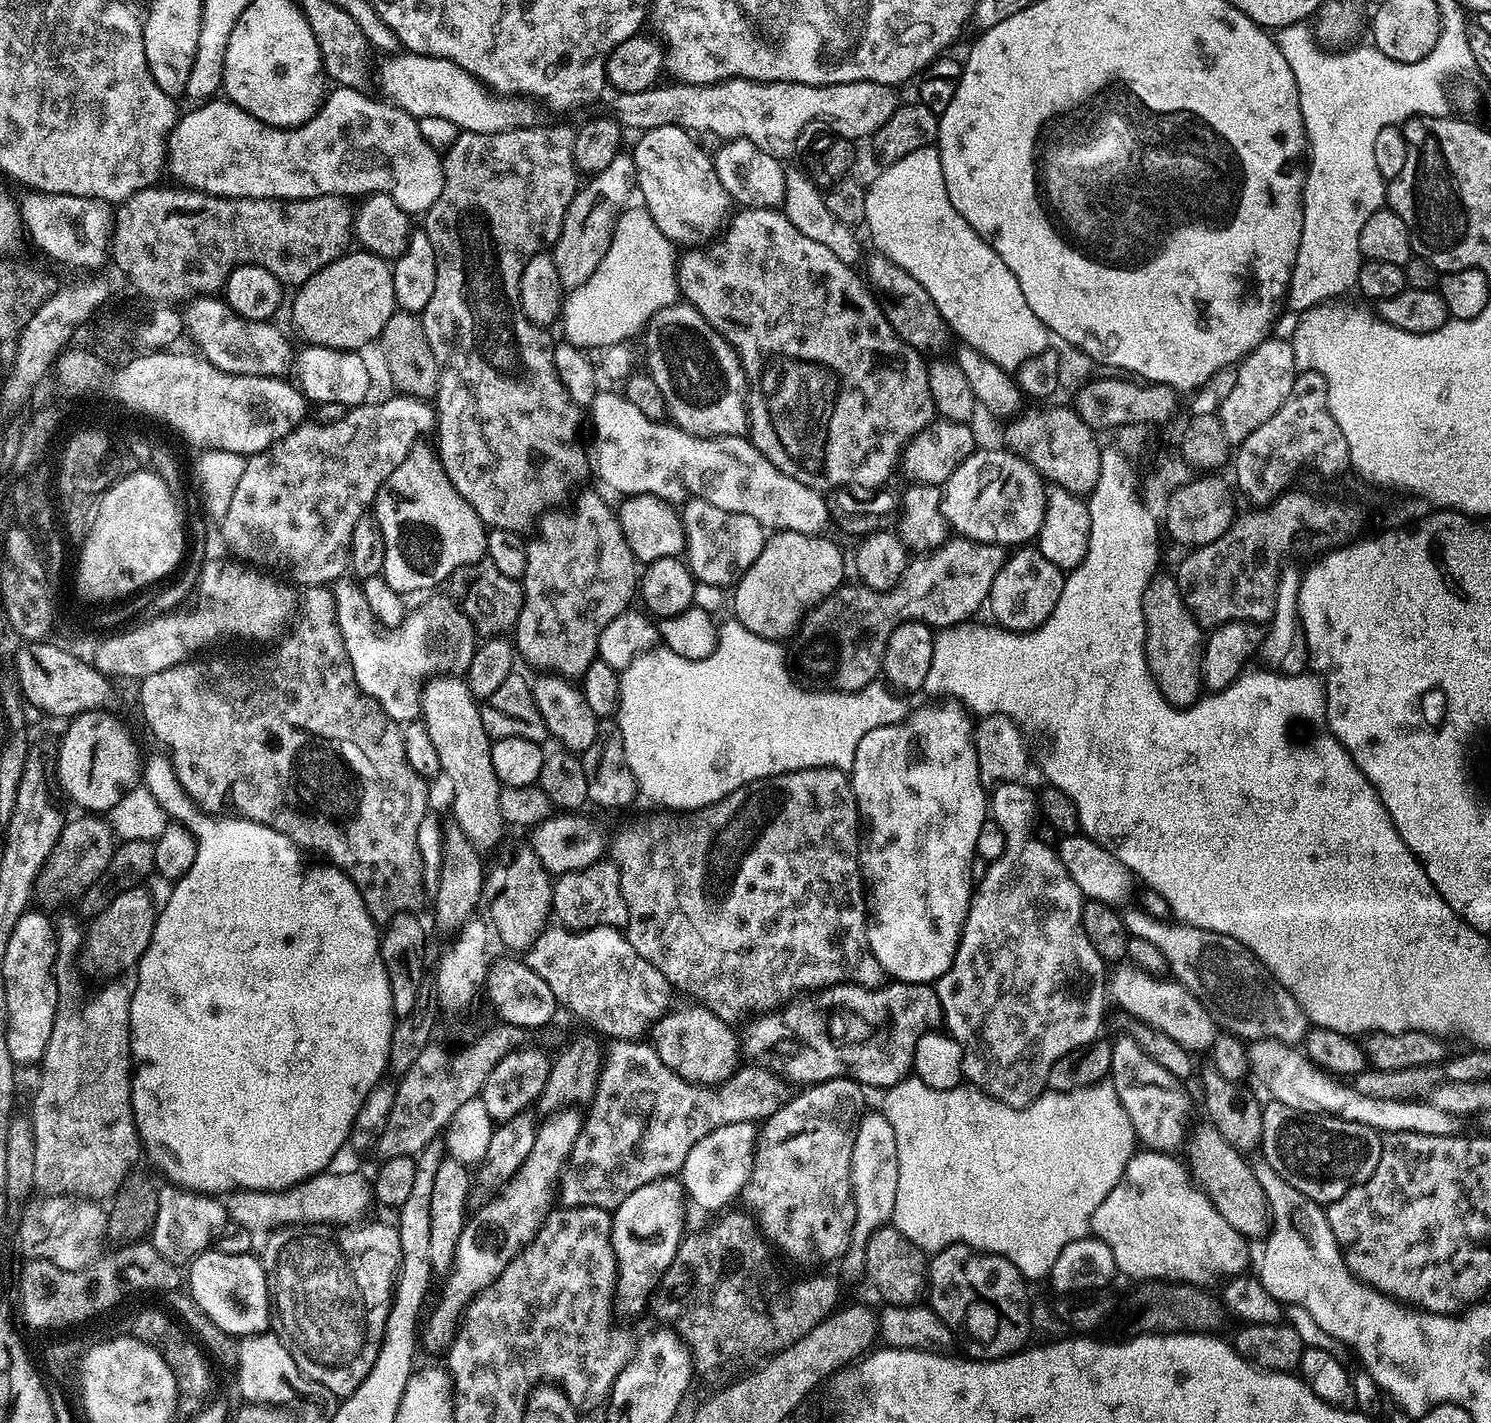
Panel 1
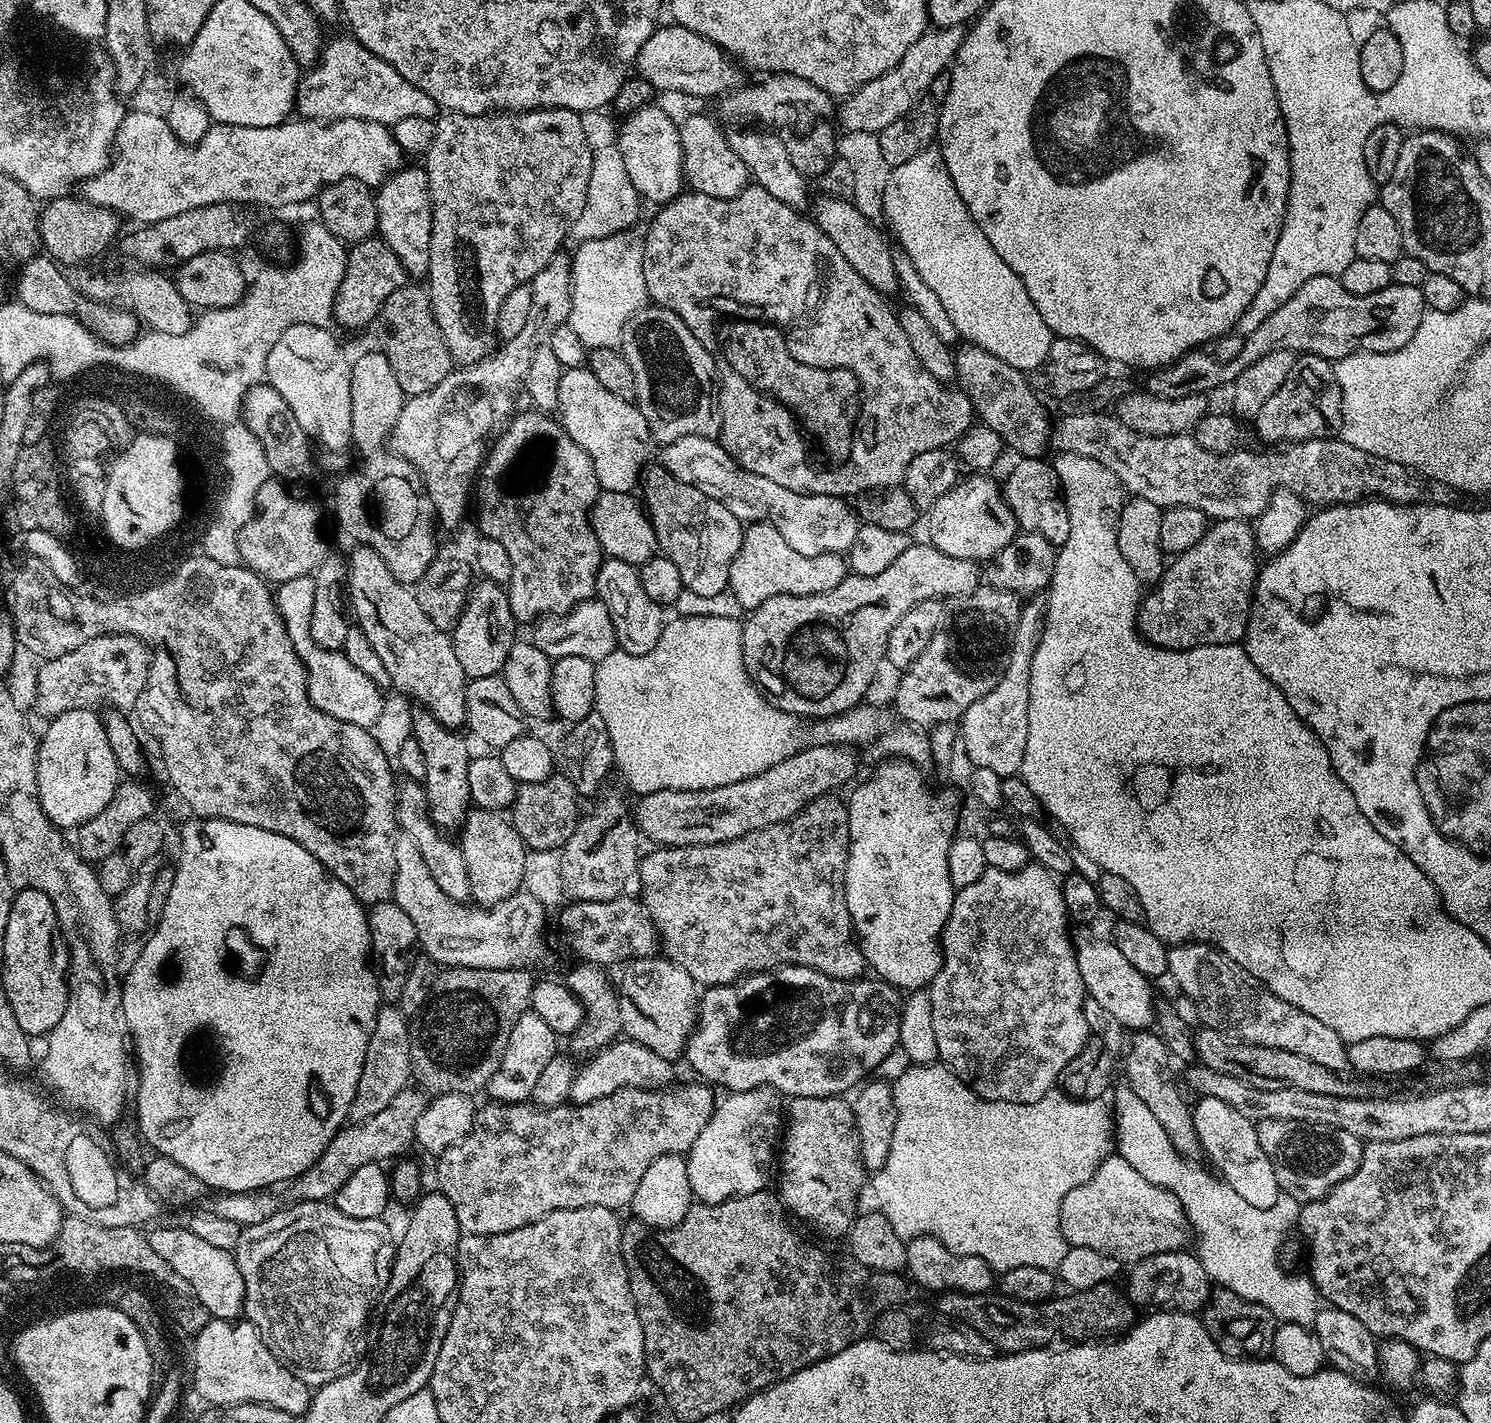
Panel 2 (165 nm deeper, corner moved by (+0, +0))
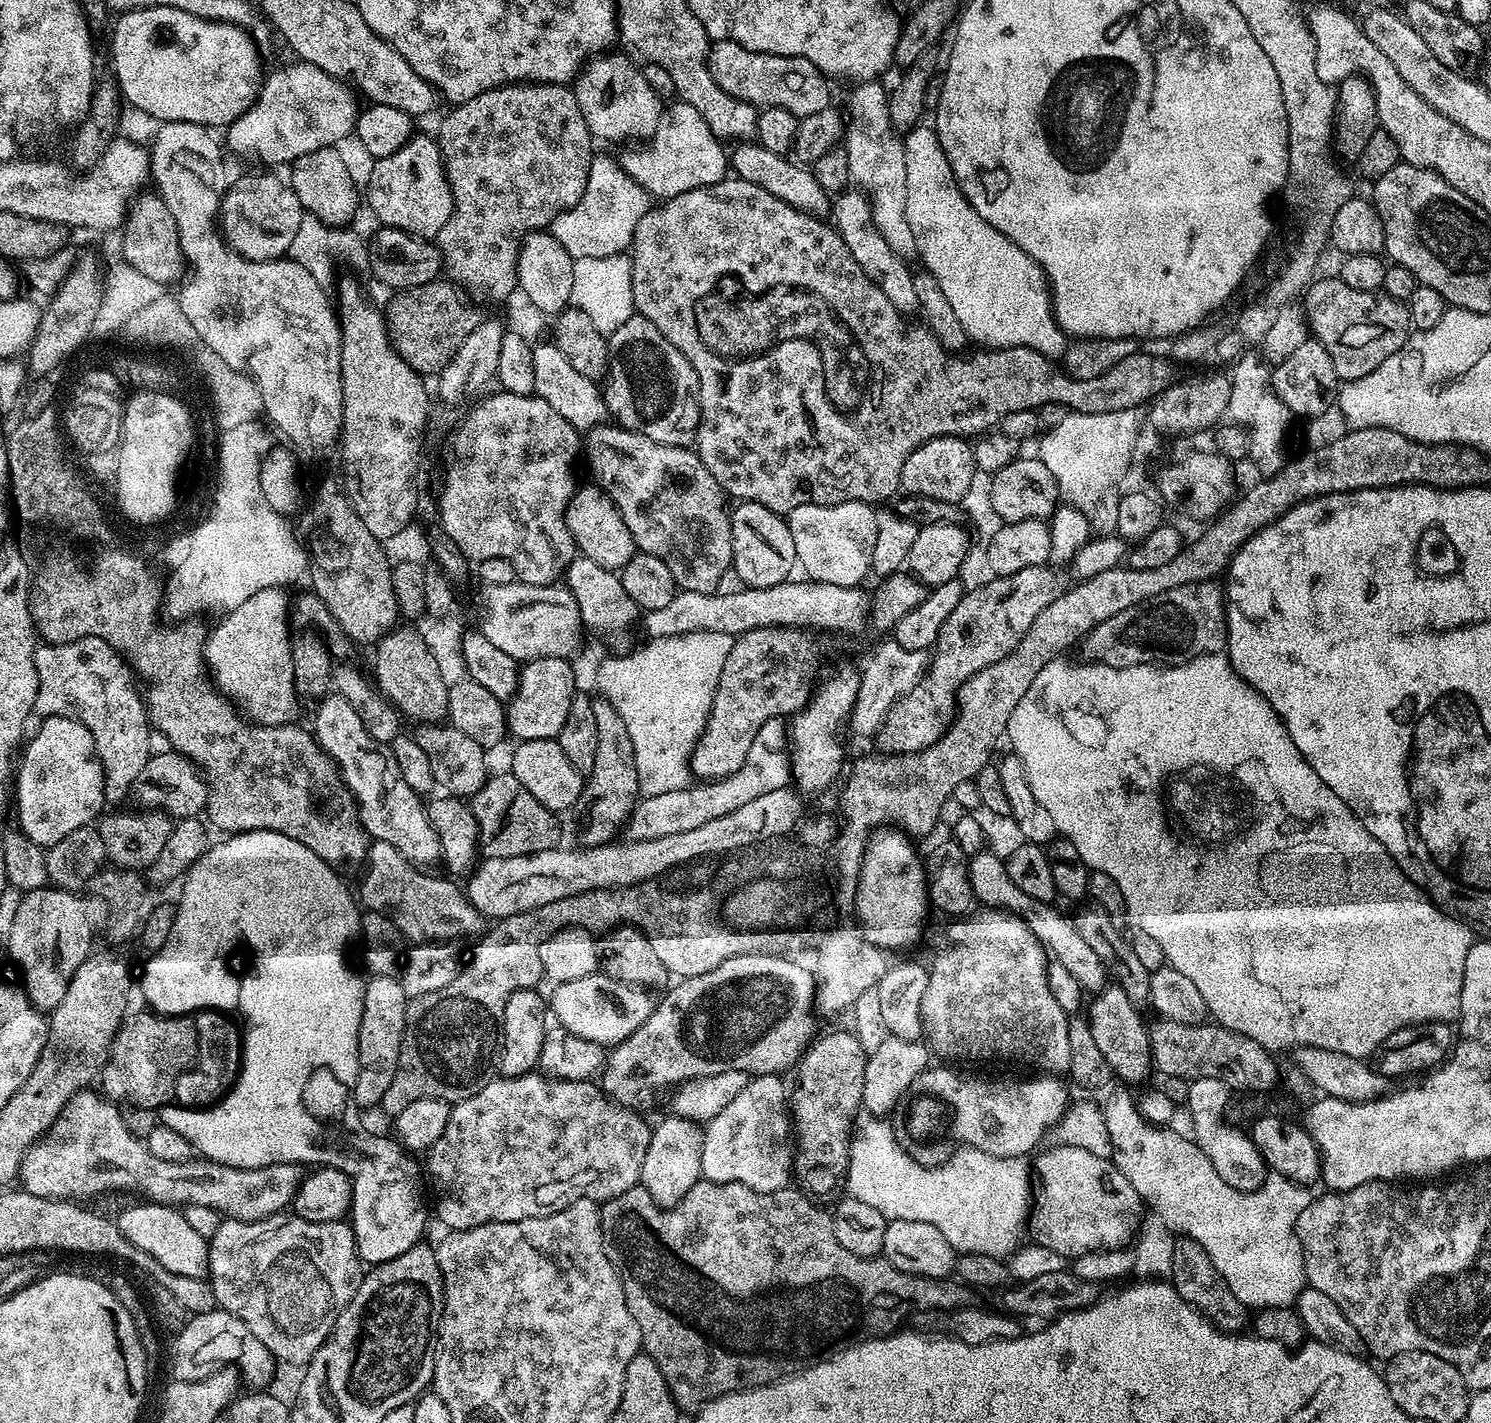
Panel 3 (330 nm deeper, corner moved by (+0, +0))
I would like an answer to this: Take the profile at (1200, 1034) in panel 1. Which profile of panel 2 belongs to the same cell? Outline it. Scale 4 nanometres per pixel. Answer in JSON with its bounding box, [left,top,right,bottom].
[1076,936,1158,1030]

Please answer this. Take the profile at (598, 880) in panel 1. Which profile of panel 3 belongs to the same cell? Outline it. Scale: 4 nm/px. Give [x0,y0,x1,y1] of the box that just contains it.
[580,698,640,848]

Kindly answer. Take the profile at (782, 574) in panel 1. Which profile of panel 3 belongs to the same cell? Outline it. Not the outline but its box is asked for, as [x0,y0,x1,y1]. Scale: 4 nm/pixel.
[731,500,797,588]

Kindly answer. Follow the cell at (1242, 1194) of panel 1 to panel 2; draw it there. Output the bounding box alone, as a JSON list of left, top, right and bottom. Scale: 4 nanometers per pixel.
[1123,1030,1202,1158]

